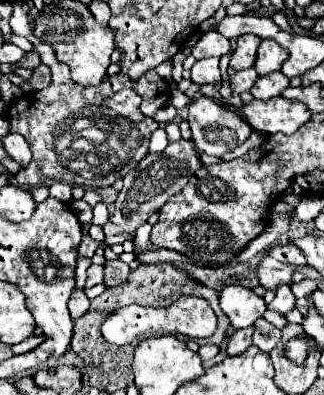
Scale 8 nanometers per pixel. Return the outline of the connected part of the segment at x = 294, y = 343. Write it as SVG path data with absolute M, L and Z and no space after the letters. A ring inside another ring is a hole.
M292 339L286 343L286 357L290 357L294 363L302 363L308 353L308 343L304 339Z

